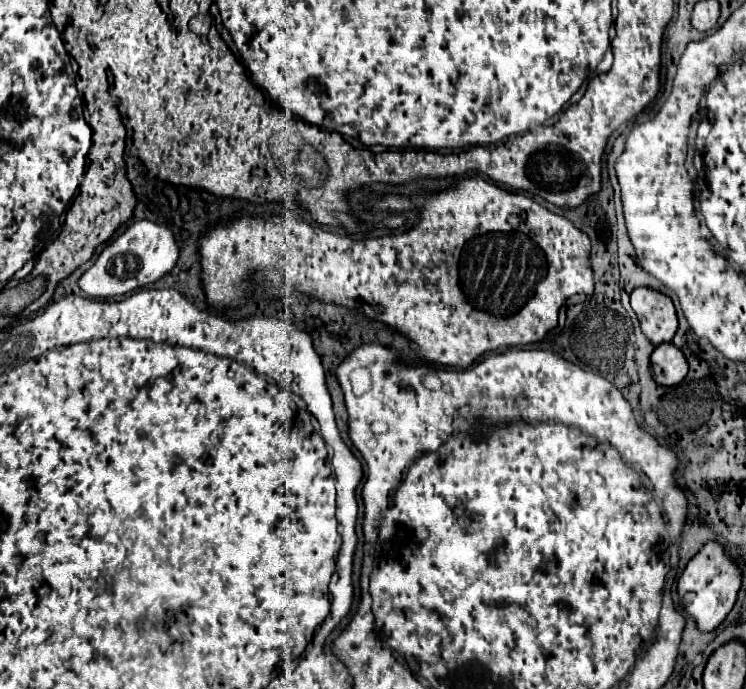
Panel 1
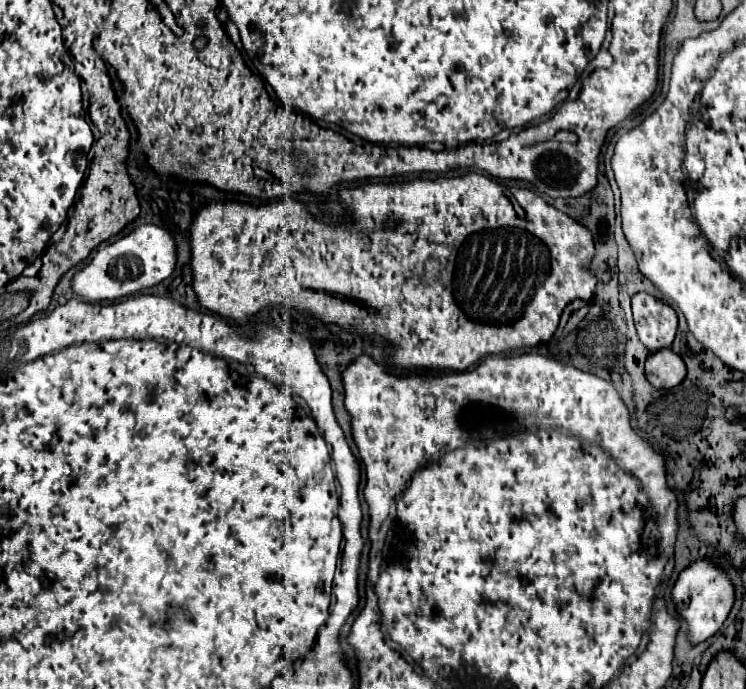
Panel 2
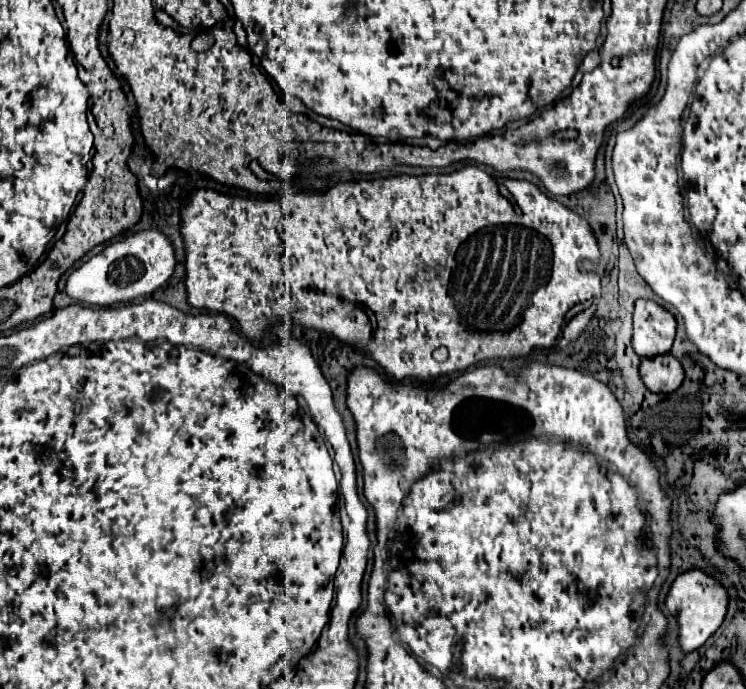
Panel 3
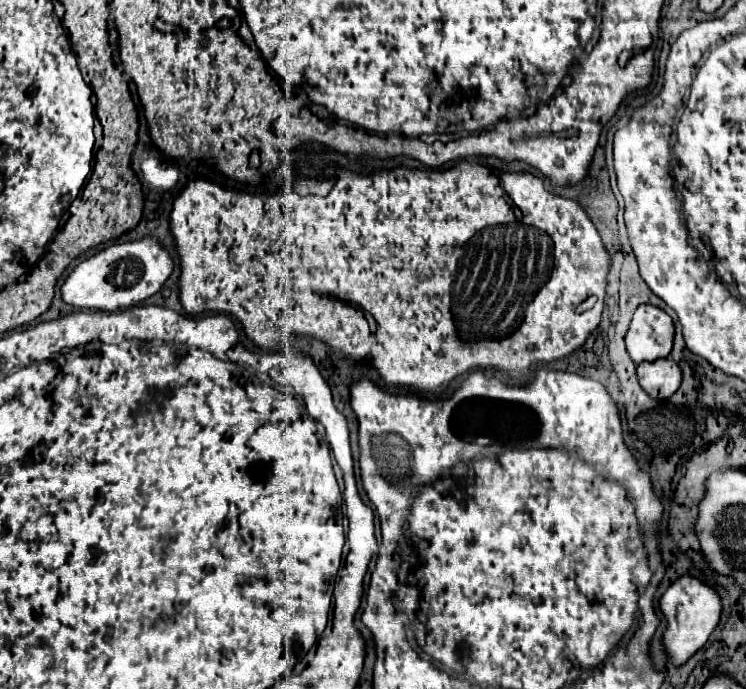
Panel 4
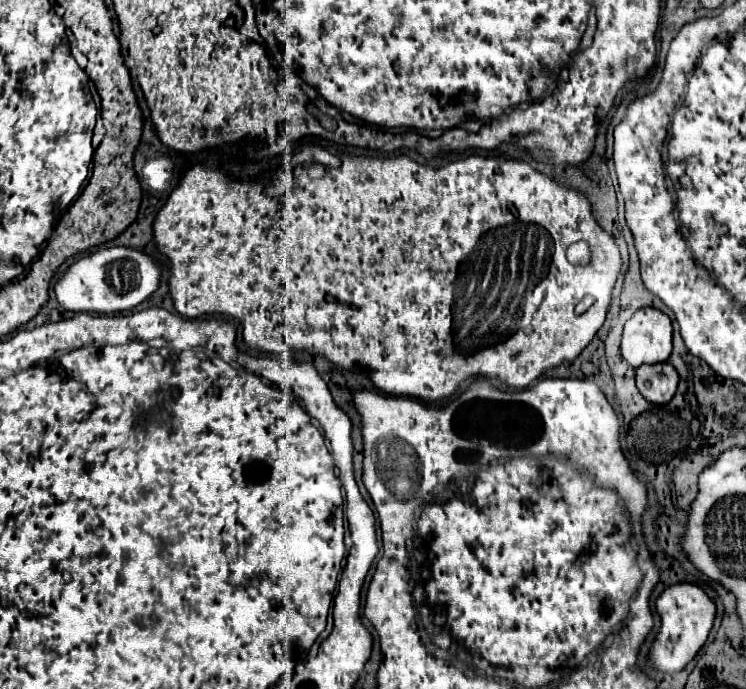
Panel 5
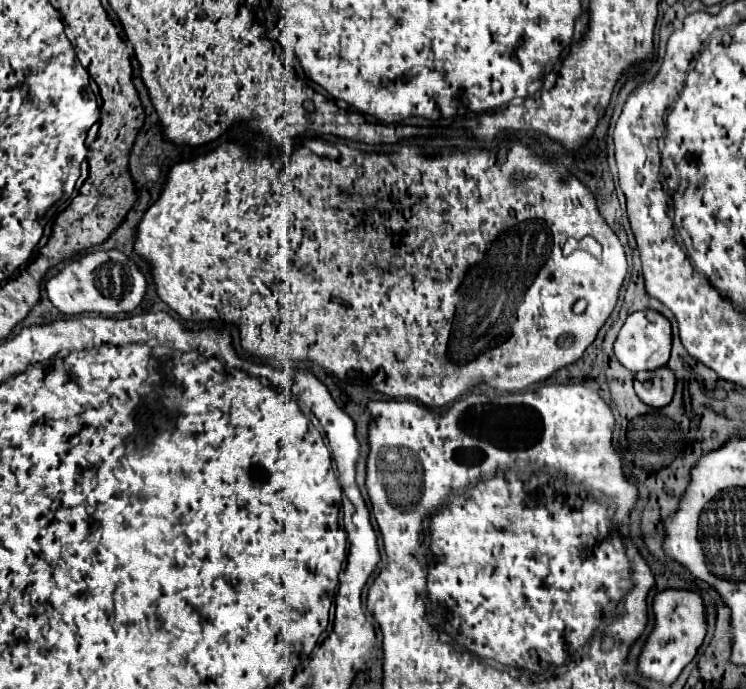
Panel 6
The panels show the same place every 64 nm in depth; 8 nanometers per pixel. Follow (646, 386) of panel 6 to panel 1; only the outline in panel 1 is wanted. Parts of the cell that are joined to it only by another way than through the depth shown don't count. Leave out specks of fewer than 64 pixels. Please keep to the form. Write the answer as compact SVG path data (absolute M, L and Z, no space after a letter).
M660 344L650 356L650 374L658 386L676 386L688 374L688 362L674 344Z

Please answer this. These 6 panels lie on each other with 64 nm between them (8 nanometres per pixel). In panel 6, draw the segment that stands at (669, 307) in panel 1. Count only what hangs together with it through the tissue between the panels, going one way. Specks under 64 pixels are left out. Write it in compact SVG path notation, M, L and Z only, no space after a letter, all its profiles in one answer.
M642 310L642 312L634 312L626 318L626 322L614 342L614 356L632 374L642 372L642 370L656 370L668 362L670 344L672 344L672 330L670 330L668 318L664 318L662 314L658 314L654 310Z

